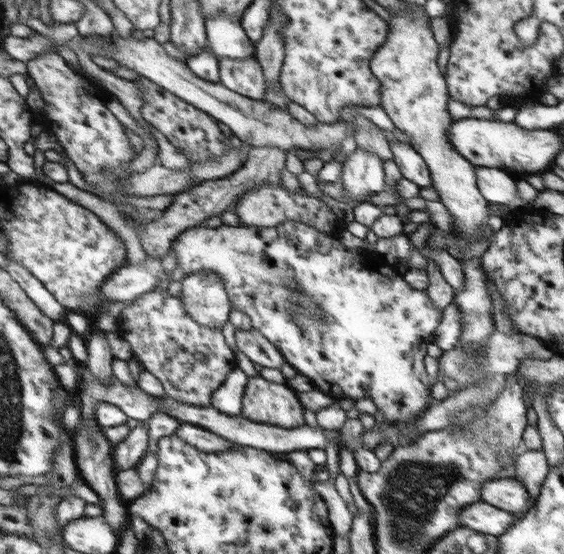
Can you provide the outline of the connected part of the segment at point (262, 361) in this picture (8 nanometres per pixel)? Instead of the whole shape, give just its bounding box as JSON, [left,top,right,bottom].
[235,330,286,369]

